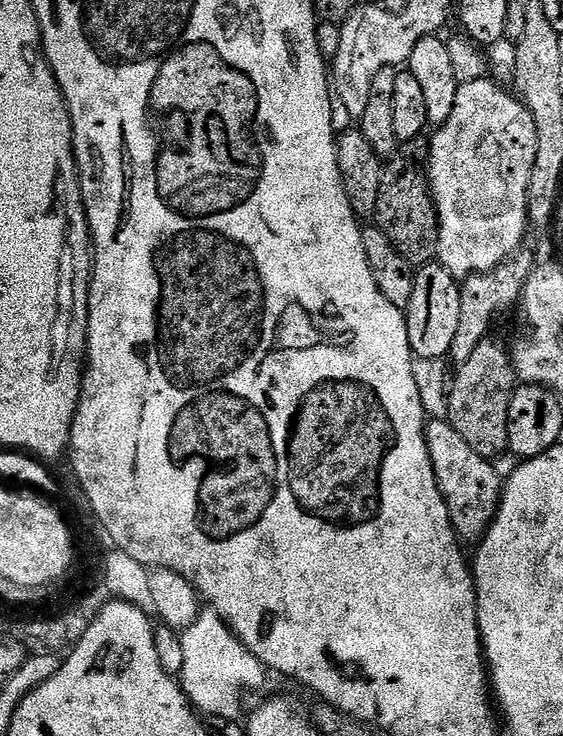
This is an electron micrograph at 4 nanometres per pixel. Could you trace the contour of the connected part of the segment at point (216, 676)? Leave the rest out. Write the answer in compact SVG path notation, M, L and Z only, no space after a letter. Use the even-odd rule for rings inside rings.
M201 611L196 621L183 629L179 636L180 656L184 661L180 664L178 680L188 697L188 703L205 717L238 719L244 708L244 695L256 692L263 686L266 665L232 633L217 612Z

